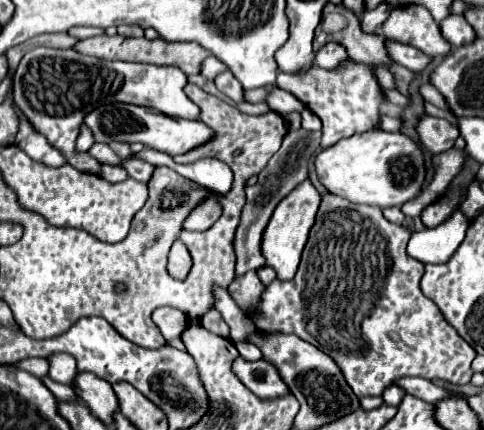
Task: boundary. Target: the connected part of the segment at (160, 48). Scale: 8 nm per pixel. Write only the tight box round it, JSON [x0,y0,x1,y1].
[76,35,210,75]

